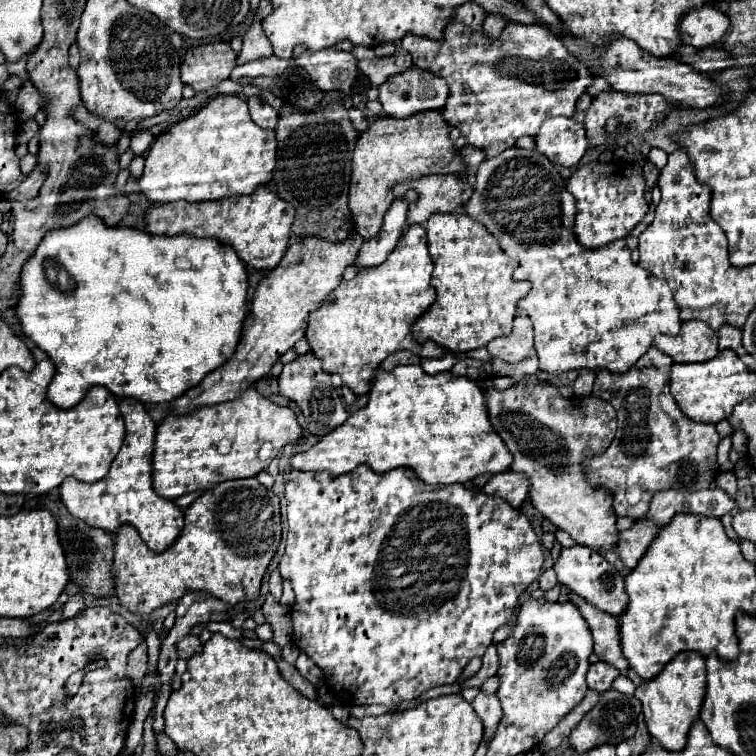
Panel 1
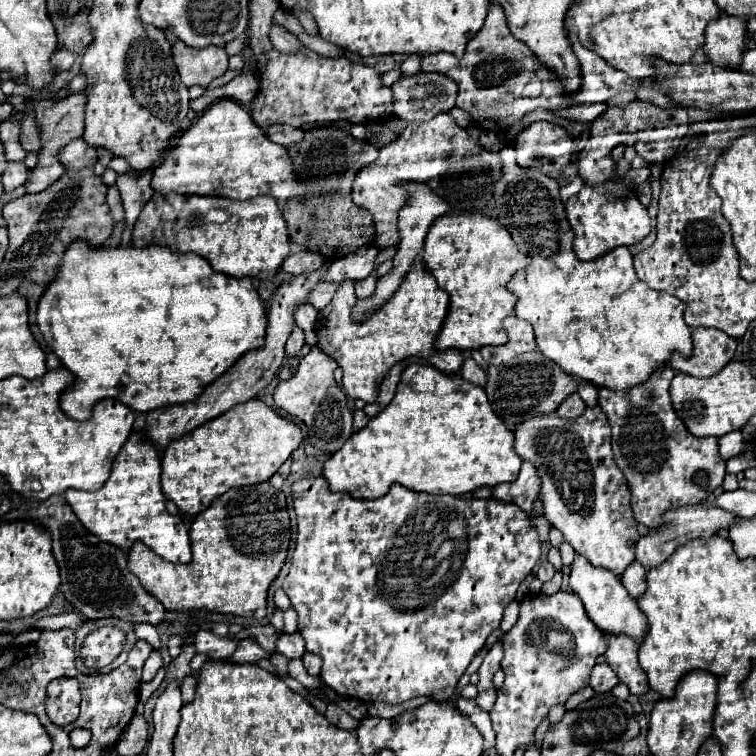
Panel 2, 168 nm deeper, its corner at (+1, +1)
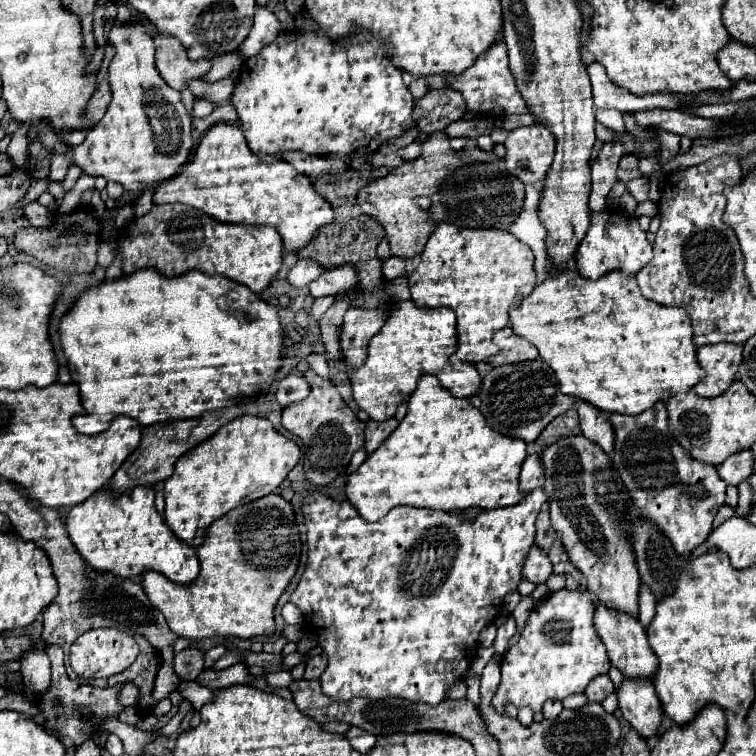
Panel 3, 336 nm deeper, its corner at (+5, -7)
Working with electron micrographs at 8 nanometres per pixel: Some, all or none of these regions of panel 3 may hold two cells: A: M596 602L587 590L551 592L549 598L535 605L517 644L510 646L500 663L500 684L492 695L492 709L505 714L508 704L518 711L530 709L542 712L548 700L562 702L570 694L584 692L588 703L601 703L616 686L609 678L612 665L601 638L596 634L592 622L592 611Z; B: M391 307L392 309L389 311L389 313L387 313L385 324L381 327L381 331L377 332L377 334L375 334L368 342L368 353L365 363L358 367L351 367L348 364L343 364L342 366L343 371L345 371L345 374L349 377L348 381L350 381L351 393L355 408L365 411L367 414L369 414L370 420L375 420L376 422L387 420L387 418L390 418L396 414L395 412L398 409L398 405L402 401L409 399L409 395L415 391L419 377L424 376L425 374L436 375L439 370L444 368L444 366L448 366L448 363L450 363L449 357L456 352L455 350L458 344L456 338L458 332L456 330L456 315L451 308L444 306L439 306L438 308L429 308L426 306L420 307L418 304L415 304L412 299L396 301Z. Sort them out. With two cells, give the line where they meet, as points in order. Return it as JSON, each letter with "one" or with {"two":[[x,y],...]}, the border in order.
{"A":{"two":[[607,674],[600,673],[597,675],[584,688],[584,691]]},"B":"one"}

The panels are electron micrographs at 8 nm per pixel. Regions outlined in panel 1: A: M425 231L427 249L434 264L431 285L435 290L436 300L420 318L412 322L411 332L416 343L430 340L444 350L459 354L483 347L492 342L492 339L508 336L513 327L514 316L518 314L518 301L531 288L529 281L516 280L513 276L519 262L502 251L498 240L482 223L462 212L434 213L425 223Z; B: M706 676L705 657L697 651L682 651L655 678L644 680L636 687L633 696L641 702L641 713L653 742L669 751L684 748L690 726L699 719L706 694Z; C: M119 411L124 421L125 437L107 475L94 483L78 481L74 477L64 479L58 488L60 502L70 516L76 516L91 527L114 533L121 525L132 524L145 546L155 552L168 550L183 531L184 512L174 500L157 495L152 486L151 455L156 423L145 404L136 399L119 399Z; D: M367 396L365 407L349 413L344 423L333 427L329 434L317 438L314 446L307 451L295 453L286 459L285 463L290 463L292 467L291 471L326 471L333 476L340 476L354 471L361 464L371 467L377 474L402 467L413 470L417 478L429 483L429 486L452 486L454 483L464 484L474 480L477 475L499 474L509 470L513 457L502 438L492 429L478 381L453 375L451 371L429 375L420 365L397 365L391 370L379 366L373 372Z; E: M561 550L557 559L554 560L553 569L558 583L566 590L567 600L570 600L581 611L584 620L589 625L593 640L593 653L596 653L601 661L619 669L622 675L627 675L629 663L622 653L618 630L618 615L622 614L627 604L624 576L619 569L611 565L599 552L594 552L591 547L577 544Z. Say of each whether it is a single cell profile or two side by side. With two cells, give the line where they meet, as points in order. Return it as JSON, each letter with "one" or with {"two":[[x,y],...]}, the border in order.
{"A":"one","B":"one","C":"one","D":"one","E":{"two":[[564,588],[571,589],[590,603],[613,614],[617,618]]}}

